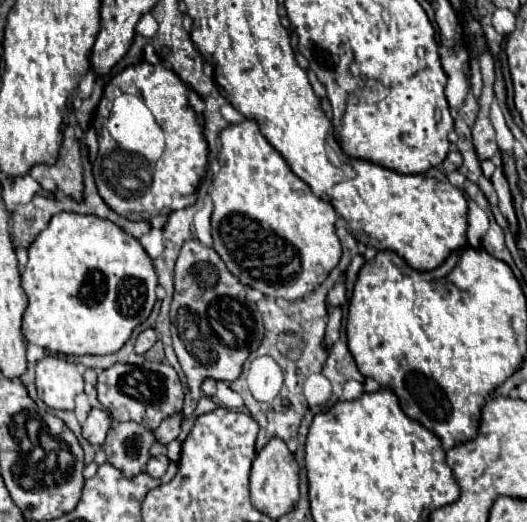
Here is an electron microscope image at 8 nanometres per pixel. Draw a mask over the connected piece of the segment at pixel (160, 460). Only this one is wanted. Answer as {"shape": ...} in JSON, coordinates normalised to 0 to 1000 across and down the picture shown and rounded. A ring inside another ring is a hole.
{"shape":[[[296,872],[296,875],[285,879],[277,906],[285,914],[307,914],[315,906],[315,898],[319,898],[319,887],[323,887],[323,879],[315,872]]]}

